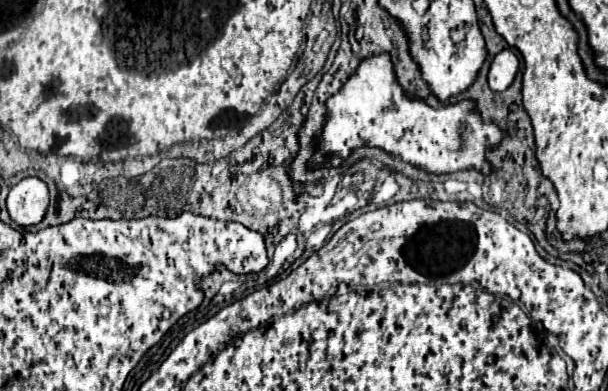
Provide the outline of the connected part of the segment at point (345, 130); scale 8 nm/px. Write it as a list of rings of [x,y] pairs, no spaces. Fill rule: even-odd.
[[[386,53],[364,59],[358,65],[356,75],[352,75],[342,89],[326,101],[328,121],[320,137],[320,151],[312,157],[312,167],[340,165],[352,149],[360,145],[382,147],[396,157],[422,167],[430,173],[454,173],[460,169],[480,169],[490,171],[484,159],[488,145],[498,145],[502,131],[496,125],[484,123],[474,111],[472,101],[462,101],[444,107],[428,107],[424,101],[410,101],[404,97],[400,85],[396,83],[392,61]],[[460,125],[466,127],[464,139],[460,141]]]

